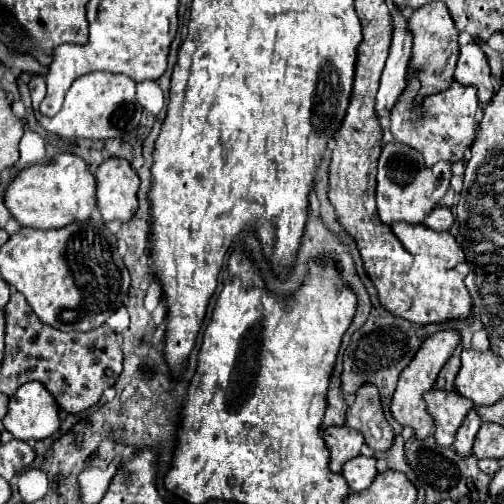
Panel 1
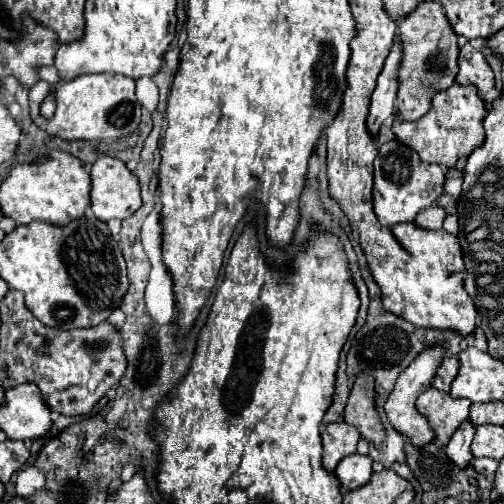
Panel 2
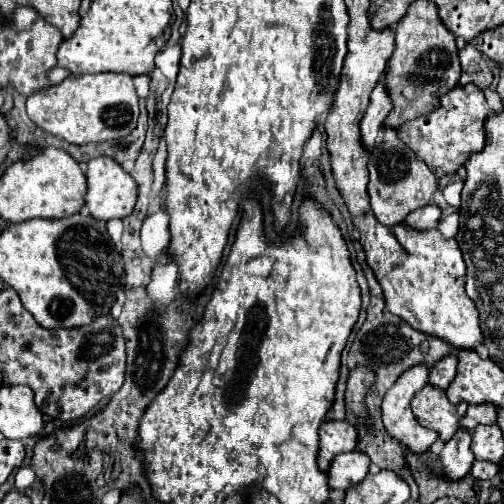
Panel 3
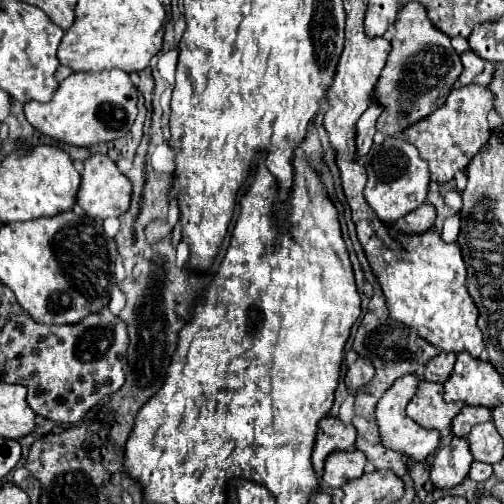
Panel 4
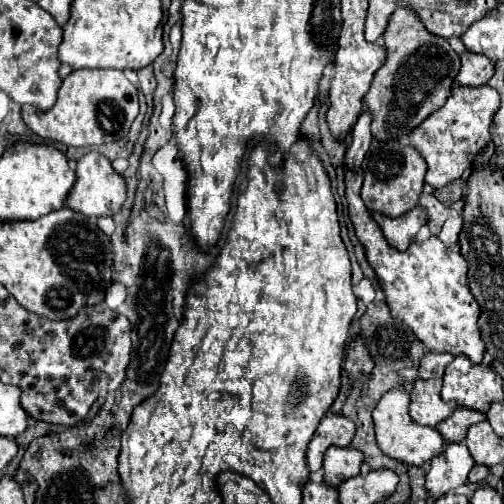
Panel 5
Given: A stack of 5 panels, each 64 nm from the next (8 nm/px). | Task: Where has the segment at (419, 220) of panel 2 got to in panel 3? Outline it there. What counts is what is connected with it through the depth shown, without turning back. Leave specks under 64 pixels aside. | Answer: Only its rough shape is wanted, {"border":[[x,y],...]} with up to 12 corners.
{"border":[[434,204],[408,214],[404,224],[414,230],[438,226],[440,208]]}

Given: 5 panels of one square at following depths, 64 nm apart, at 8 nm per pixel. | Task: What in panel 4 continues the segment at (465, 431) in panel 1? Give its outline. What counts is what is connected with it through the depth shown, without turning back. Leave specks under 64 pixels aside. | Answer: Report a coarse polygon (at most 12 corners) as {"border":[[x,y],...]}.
{"border":[[452,438],[432,458],[434,488],[458,486],[474,462],[468,442]]}

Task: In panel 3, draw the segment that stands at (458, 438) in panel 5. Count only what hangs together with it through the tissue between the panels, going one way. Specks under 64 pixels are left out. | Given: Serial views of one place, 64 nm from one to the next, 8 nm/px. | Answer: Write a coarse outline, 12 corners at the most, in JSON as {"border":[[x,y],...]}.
{"border":[[468,406],[460,428],[472,432],[478,424],[496,424],[496,406]]}

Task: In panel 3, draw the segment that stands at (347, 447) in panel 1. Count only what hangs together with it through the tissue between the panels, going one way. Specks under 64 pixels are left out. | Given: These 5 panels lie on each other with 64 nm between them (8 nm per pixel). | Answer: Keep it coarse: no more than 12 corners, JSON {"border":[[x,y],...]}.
{"border":[[346,420],[320,424],[318,468],[352,452],[358,432]]}

